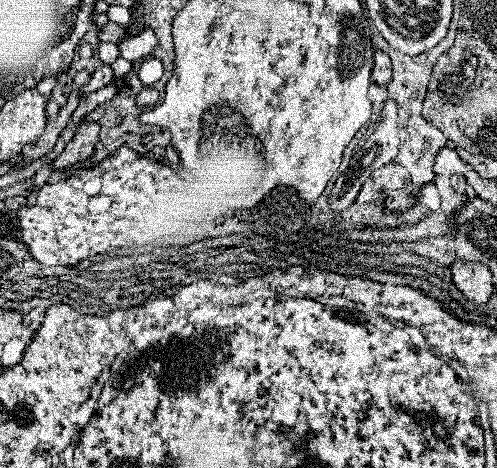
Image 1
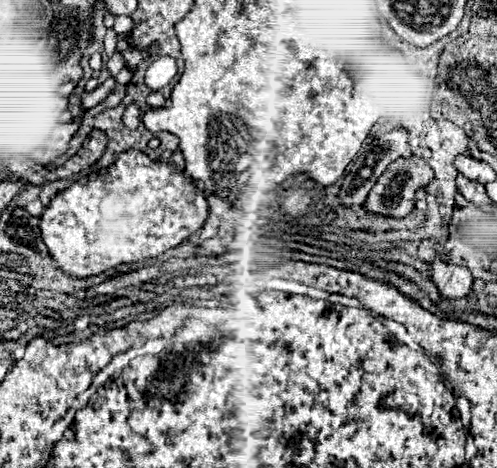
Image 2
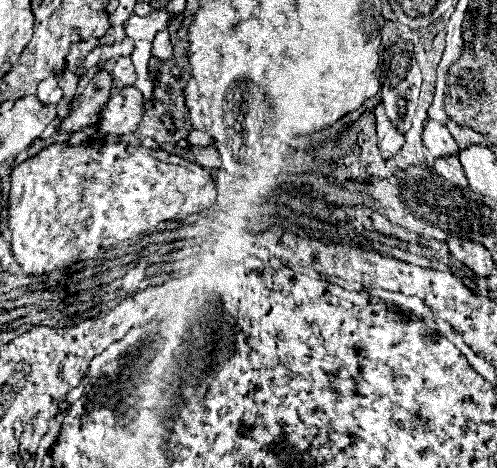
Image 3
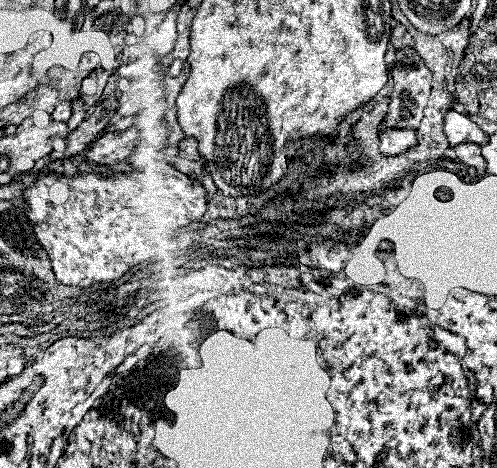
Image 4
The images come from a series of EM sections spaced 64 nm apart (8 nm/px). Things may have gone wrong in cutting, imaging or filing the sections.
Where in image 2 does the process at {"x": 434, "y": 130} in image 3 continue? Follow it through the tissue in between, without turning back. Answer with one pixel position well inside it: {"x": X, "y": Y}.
{"x": 476, "y": 171}

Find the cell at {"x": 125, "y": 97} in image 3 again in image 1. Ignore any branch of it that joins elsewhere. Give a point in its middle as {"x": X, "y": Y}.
{"x": 82, "y": 148}

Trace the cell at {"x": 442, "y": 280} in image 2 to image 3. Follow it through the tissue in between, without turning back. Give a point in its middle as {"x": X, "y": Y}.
{"x": 476, "y": 258}

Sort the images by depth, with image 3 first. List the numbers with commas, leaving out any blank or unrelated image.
3, 4, 1, 2

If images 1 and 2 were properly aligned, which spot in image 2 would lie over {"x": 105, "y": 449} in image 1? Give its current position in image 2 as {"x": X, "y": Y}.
{"x": 79, "y": 462}

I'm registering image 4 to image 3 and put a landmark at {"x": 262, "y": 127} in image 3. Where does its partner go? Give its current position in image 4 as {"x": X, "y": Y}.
{"x": 253, "y": 130}

